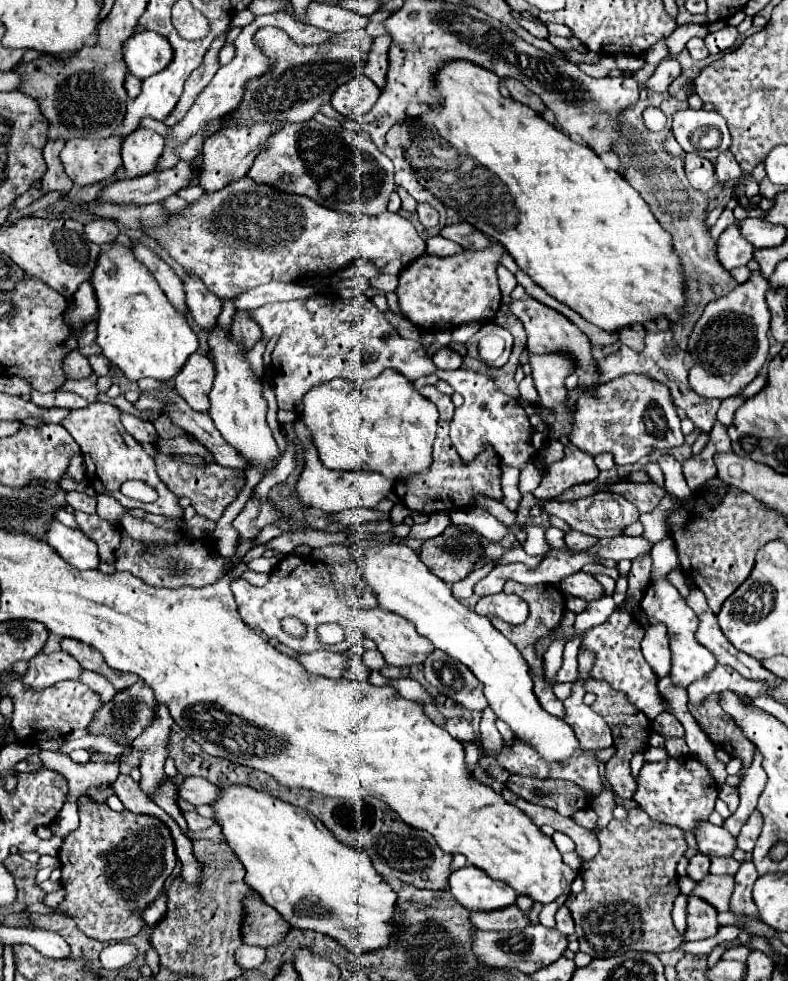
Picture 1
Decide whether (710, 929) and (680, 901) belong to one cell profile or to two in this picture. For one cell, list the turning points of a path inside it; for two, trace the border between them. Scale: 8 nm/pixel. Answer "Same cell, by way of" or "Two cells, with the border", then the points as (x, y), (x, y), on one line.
Two cells, with the border (683, 935), (685, 933), (686, 928), (686, 911), (688, 897)

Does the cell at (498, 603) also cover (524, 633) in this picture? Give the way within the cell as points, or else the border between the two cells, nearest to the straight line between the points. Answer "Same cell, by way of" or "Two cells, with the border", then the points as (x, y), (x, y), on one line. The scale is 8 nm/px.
Two cells, with the border (489, 618), (491, 616), (498, 617), (498, 619), (502, 619), (507, 624), (518, 626), (527, 621), (530, 614), (529, 609)

